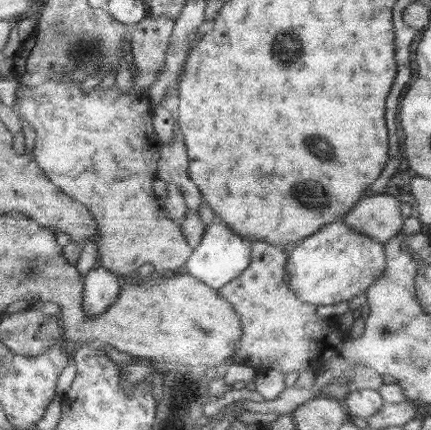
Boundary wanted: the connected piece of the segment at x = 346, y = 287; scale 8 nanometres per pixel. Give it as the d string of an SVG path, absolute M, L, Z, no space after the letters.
M340 219L322 226L318 232L298 241L288 253L285 271L288 285L296 297L307 304L334 305L349 301L361 292L367 292L368 286L382 274L385 266L384 245L361 232L354 231Z

